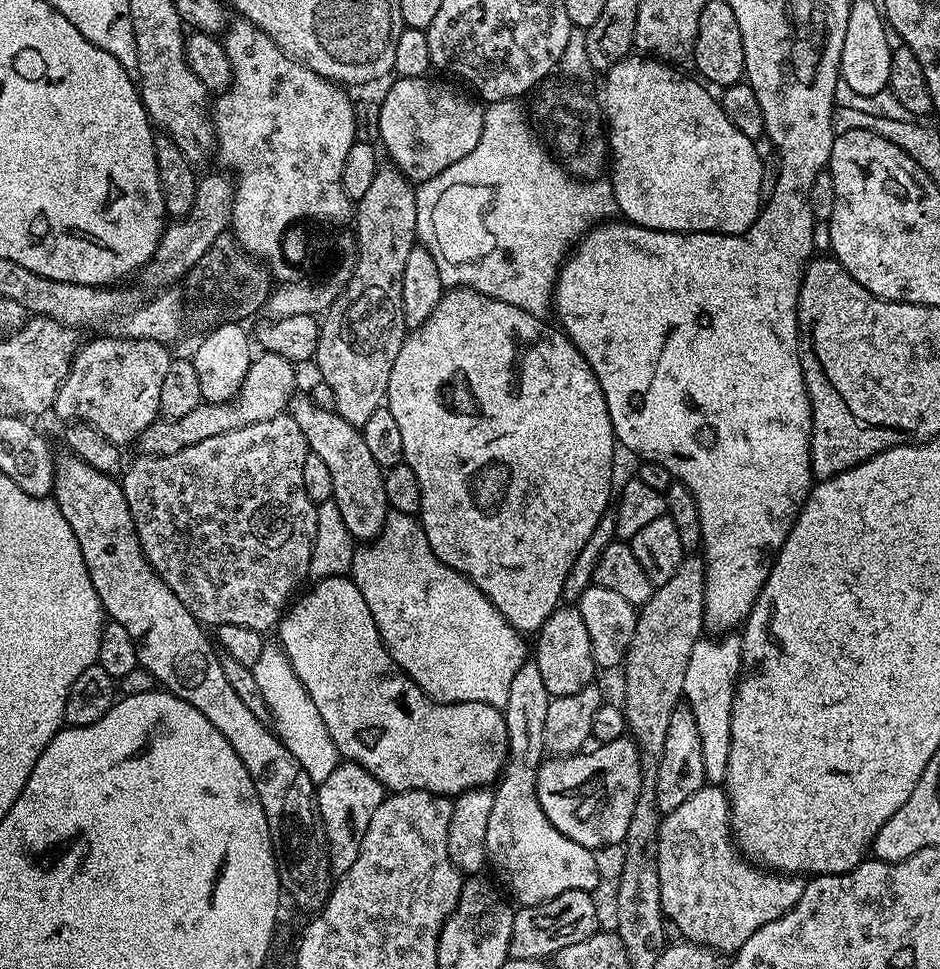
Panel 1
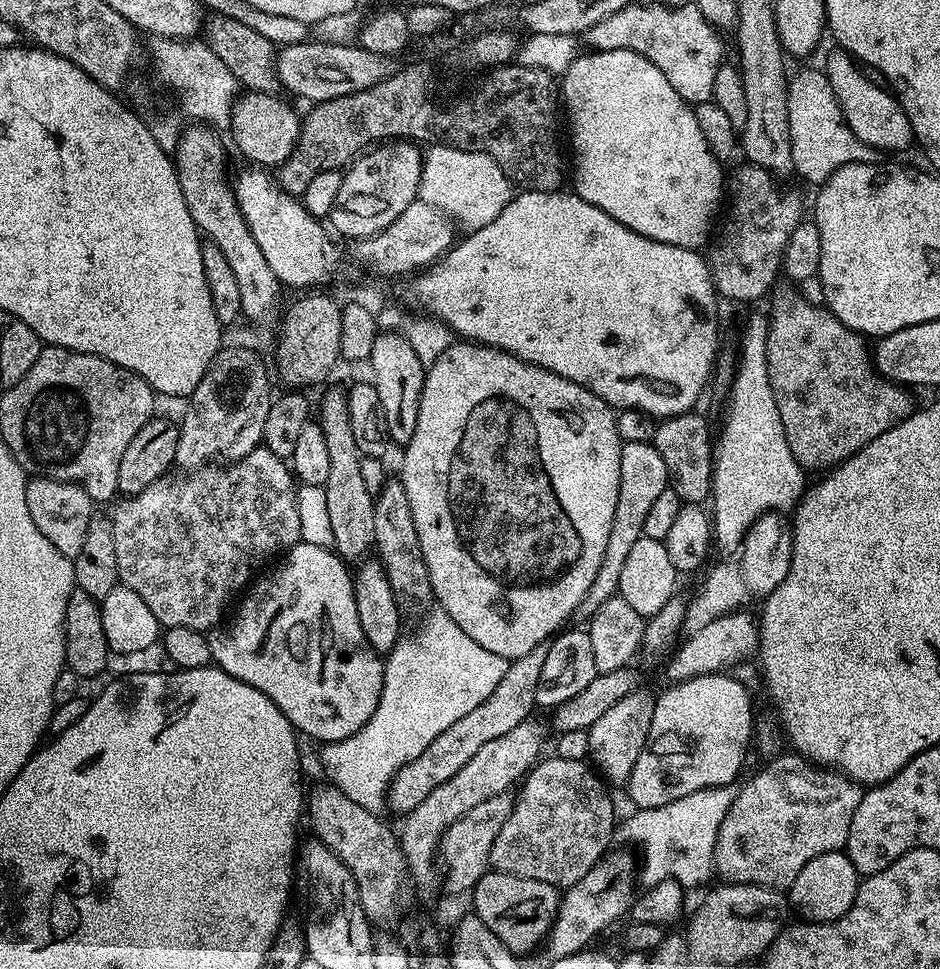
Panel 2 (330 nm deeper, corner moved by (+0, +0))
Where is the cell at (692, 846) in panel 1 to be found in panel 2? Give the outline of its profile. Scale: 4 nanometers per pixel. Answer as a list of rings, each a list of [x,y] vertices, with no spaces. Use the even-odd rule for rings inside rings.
[[[781,754],[769,759],[757,776],[740,784],[734,806],[726,810],[714,846],[714,872],[729,884],[757,884],[759,887],[788,890],[808,862],[828,851],[841,851],[848,843],[850,822],[862,795],[861,785],[839,771],[812,763],[799,754]]]

